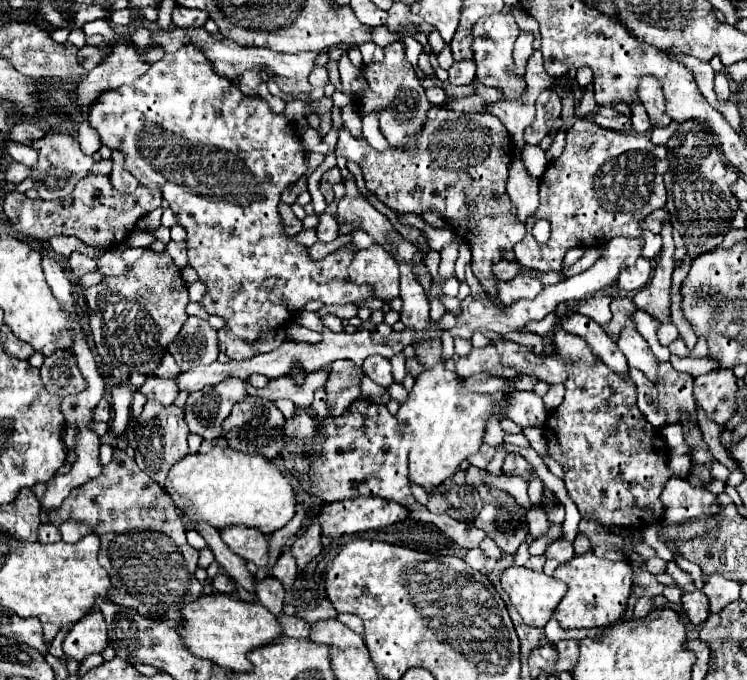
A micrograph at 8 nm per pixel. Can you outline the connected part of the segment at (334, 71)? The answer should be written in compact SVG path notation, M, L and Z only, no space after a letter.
M330 61L327 63L325 67L328 71L330 82L333 83L335 86L335 91L342 92L342 86L340 82L340 73L338 70L338 62Z

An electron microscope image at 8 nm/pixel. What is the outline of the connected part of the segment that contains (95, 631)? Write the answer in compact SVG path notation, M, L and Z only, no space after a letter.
M92 608L88 614L84 614L68 632L62 644L64 654L78 662L88 654L102 652L106 646L108 646L106 622L98 608Z

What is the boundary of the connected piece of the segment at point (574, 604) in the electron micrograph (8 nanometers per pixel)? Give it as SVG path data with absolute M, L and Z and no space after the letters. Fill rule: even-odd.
M586 552L586 554L574 556L566 564L560 564L552 576L556 580L566 582L568 586L566 596L560 600L554 612L554 618L564 630L614 624L626 610L626 602L632 588L632 568L628 562L612 562L612 560L594 556L594 552Z

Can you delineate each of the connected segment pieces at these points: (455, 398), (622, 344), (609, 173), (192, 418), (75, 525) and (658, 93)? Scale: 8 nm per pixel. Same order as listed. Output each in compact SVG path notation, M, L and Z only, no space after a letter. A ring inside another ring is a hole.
M436 364L434 368L422 372L416 378L414 388L396 412L398 428L404 438L410 440L408 468L412 484L418 484L426 492L430 492L432 488L440 486L446 478L454 476L462 460L478 452L484 438L484 428L492 400L494 398L488 394L476 394L460 386L458 376L450 374L444 364Z
M624 328L618 340L620 352L626 356L630 368L638 368L652 382L658 380L658 358L652 354L648 342L632 328Z
M578 120L568 132L566 132L566 146L558 160L550 162L546 172L540 176L540 206L536 214L532 214L526 220L526 238L514 246L516 260L530 270L538 272L550 272L550 270L562 270L564 254L570 248L592 248L592 246L604 246L608 240L616 236L626 238L644 238L644 258L654 258L660 254L662 240L660 236L646 232L640 228L640 220L646 218L650 212L664 208L666 204L666 190L664 190L664 174L668 170L666 160L666 146L656 146L650 142L648 136L636 136L636 132L612 132L596 126L590 120ZM536 220L548 220L550 222L550 240L546 244L538 244L532 236L532 226Z
M228 378L208 390L198 390L188 396L186 422L192 434L200 434L204 440L216 440L224 436L222 422L228 418L232 406L246 396L246 384L240 378Z
M68 520L68 522L60 524L60 532L62 532L64 542L78 542L84 534L92 534L94 528L86 526L86 524L80 524L76 520Z
M644 76L638 82L638 94L640 94L640 102L645 107L652 126L666 127L670 124L671 118L665 109L664 92L662 92L662 86L656 78Z

